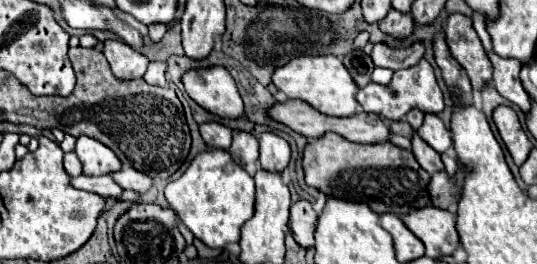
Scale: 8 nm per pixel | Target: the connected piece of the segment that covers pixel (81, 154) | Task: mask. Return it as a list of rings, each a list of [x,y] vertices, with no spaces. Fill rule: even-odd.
[[[80,136],[76,140],[76,154],[82,162],[86,176],[100,176],[120,170],[120,160],[114,156],[114,152],[94,138]]]

